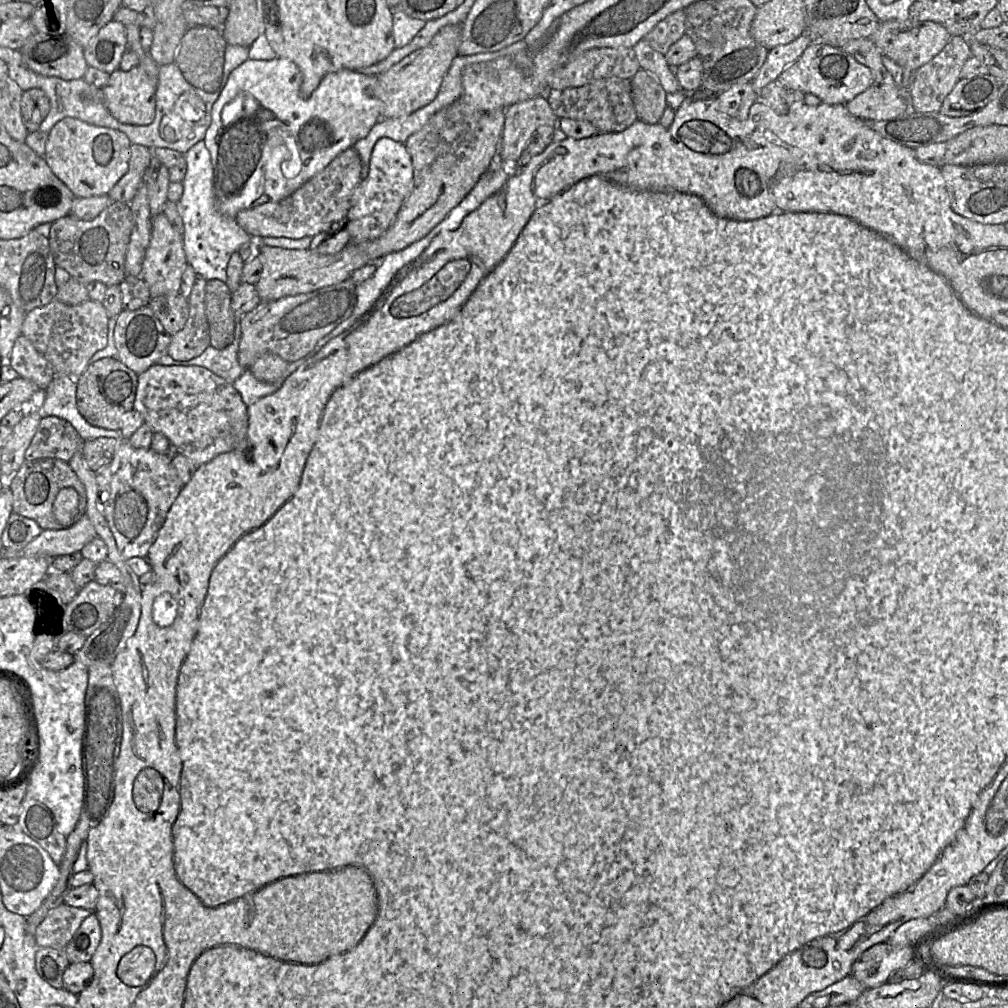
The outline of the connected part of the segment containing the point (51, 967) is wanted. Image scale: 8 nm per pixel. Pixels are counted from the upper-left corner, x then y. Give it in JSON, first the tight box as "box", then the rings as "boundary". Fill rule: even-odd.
{"box":[35,947,69,989],"boundary":[[[38,947],[35,955],[35,966],[38,975],[50,986],[62,989],[63,974],[69,966],[65,949]]]}

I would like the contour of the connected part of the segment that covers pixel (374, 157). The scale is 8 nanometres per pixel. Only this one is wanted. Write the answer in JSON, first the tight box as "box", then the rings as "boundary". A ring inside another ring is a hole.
{"box":[346,138,413,243],"boundary":[[[390,138],[379,139],[371,154],[368,175],[355,188],[347,213],[346,229],[351,242],[361,243],[382,236],[394,223],[413,187],[413,165],[405,144]]]}

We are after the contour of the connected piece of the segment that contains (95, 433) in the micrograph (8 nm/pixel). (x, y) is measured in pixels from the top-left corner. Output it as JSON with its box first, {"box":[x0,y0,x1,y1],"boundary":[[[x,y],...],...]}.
{"box":[31,375,125,441],"boundary":[[[55,375],[31,407],[39,410],[42,416],[56,416],[68,421],[85,441],[98,437],[125,439],[120,429],[107,430],[90,425],[77,408],[76,390],[76,377]]]}

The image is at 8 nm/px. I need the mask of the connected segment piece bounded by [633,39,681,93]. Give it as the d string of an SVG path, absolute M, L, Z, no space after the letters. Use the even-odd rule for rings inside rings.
M643 39L633 47L633 51L641 69L655 76L667 93L675 93L681 90L676 75L670 72L669 64L663 54L652 49Z

